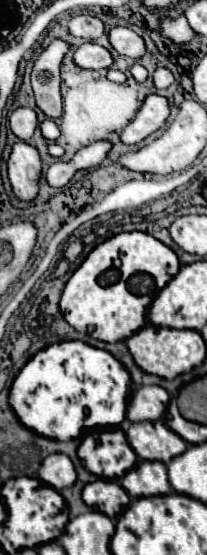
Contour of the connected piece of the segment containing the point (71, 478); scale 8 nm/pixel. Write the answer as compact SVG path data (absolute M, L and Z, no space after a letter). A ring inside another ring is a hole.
M54 453L48 455L42 461L42 467L38 469L38 475L44 483L52 485L54 489L64 489L70 487L76 481L76 471L72 461L68 459L68 455L64 453Z

